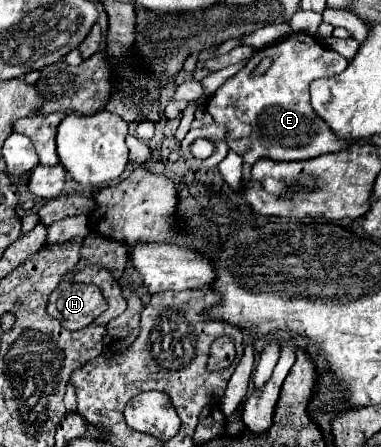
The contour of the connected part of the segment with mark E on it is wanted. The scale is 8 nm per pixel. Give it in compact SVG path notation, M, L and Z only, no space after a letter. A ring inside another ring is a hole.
M298 32L288 36L286 40L268 46L260 52L256 52L246 66L234 74L232 78L228 78L216 92L214 96L206 102L206 112L214 118L216 124L226 126L226 142L228 148L234 150L236 154L240 154L244 158L246 164L254 164L258 158L270 158L270 160L310 160L328 152L340 152L346 150L352 142L352 138L344 140L338 138L324 122L322 118L318 118L318 114L314 114L312 106L310 106L310 82L316 78L332 78L338 76L340 72L344 72L348 66L348 60L344 56L340 56L338 52L322 46L314 36ZM270 56L272 58L272 66L258 78L250 78L250 72L254 70L254 66L264 58Z

